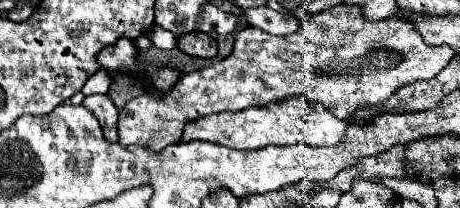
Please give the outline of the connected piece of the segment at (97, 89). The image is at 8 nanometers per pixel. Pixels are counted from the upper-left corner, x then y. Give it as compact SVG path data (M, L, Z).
M100 69L96 71L82 87L82 93L84 95L90 95L90 93L106 93L110 87L110 71L106 69Z

